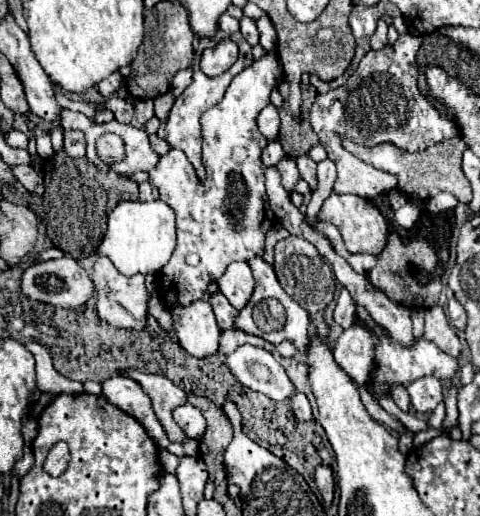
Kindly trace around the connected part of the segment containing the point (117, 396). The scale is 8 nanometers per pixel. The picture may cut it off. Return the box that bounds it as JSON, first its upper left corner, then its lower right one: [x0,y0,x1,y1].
[102,375,170,449]

